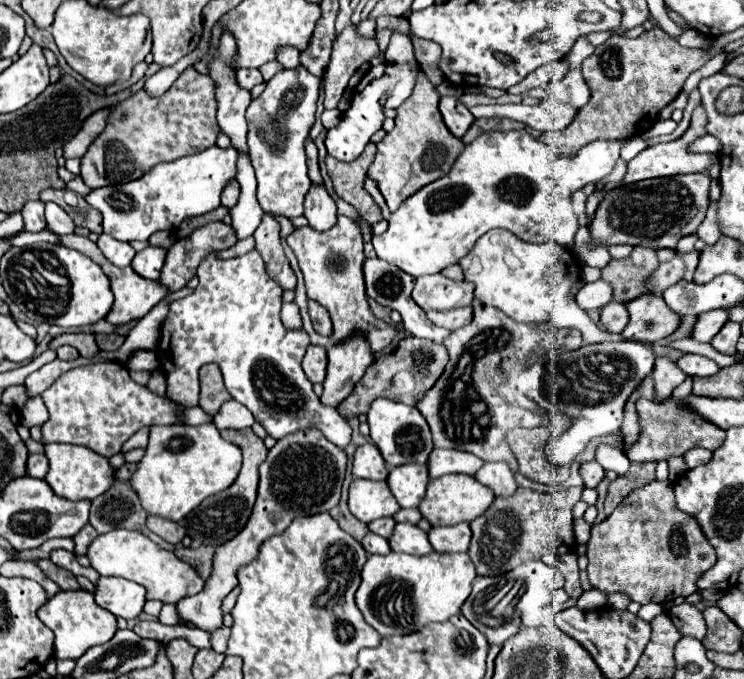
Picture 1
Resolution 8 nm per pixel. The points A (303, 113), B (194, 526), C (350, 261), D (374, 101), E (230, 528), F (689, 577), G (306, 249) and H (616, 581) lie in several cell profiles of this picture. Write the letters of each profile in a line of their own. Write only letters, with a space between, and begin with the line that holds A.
A
B E
C G
D
F H

